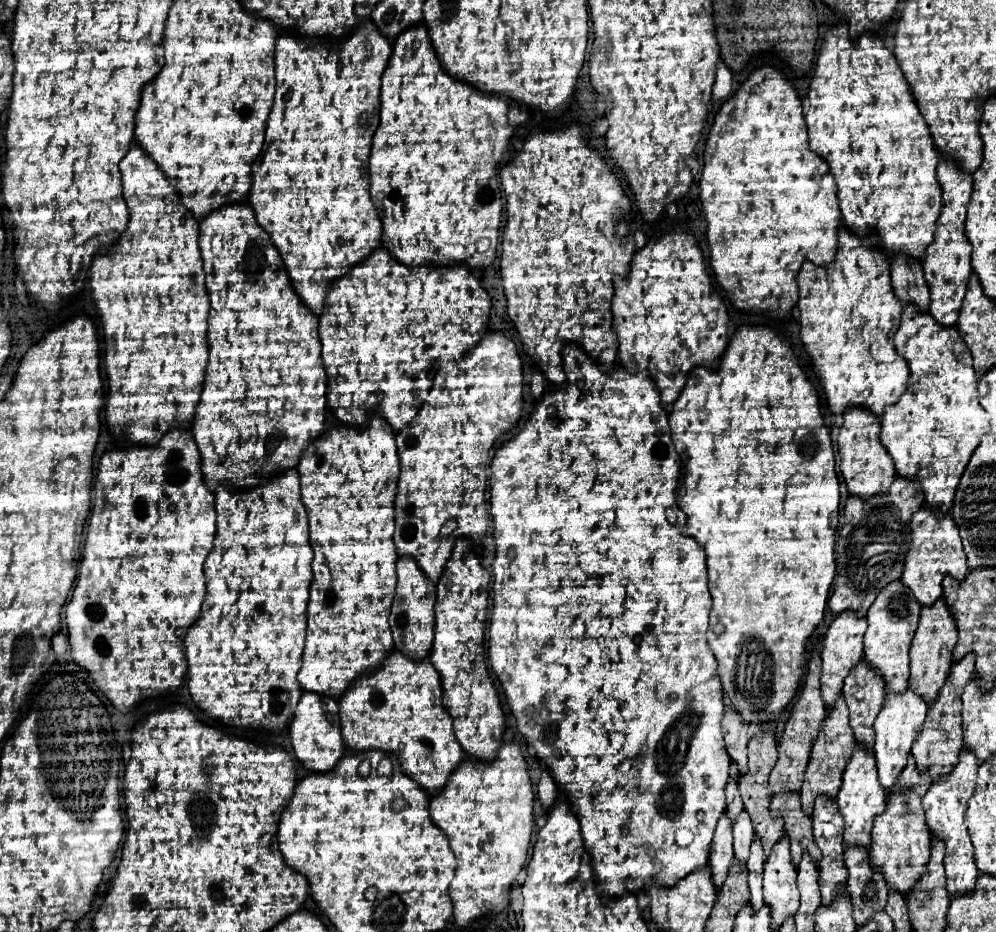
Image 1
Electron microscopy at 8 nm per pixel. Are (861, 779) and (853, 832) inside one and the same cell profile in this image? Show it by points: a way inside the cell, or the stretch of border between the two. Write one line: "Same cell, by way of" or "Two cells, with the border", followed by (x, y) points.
Same cell, by way of (855, 828)

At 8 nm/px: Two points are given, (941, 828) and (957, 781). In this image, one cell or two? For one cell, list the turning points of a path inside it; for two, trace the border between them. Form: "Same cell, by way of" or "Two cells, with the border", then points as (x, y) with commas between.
Same cell, by way of (953, 824), (951, 813)

